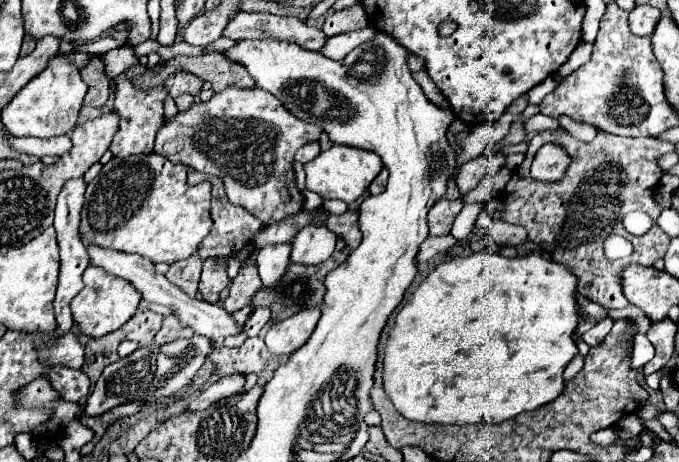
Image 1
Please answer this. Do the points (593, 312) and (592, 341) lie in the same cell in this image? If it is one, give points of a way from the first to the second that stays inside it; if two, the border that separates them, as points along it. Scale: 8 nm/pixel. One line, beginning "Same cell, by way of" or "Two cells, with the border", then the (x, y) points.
Two cells, with the border (582, 336), (587, 331), (589, 331), (591, 327), (595, 327), (597, 323), (603, 321), (603, 319), (609, 318)

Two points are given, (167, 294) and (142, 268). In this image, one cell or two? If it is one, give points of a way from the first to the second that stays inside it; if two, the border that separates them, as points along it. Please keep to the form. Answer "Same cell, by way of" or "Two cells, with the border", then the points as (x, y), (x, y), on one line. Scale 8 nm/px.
Same cell, by way of (163, 295)

